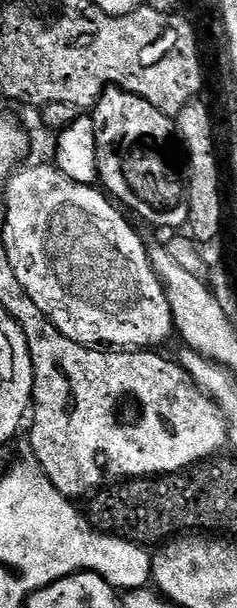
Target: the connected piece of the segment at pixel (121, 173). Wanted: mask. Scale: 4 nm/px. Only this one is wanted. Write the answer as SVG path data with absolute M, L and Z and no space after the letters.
M118 86L105 88L90 117L94 124L96 173L99 181L104 181L103 189L142 221L164 230L181 229L188 221L188 155L176 133L175 121L158 112L154 104Z

